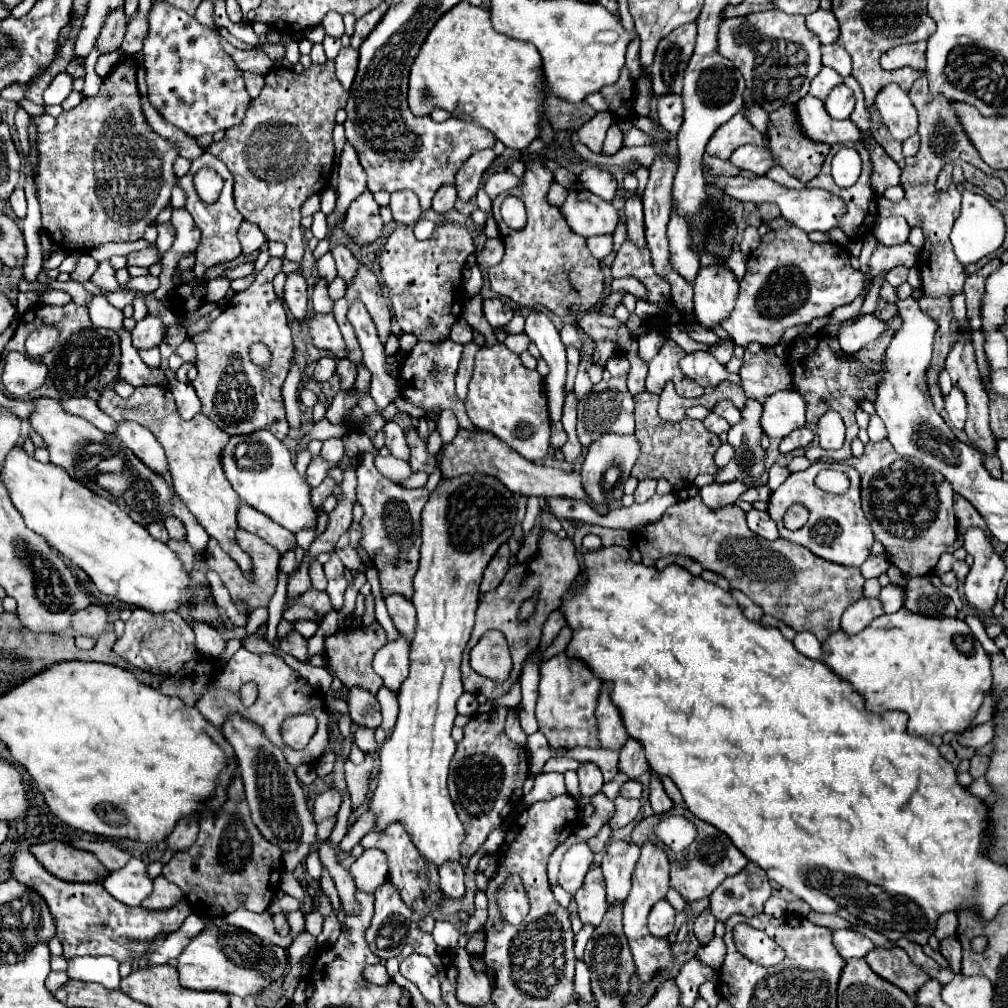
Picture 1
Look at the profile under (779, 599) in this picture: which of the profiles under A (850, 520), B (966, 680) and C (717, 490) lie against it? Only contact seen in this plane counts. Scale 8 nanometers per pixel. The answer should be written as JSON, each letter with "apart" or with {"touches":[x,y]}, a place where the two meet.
{"A":{"touches":[817,555]},"B":{"touches":[829,634]},"C":{"touches":[709,506]}}

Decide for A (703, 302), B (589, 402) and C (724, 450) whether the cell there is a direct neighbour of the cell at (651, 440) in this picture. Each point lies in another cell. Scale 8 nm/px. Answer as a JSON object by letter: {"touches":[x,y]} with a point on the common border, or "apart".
{"A":"apart","B":{"touches":[633,414]},"C":{"touches":[714,458]}}

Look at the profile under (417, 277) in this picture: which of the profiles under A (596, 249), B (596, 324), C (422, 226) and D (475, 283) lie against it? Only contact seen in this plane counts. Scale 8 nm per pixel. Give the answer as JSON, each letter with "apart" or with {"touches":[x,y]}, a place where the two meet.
{"A":"apart","B":"apart","C":{"touches":[426,238]},"D":{"touches":[464,290]}}

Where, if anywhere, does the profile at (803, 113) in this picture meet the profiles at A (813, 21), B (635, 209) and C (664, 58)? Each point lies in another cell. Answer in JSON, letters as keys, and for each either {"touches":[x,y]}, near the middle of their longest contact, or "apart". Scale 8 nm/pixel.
{"A":"apart","B":"apart","C":"apart"}

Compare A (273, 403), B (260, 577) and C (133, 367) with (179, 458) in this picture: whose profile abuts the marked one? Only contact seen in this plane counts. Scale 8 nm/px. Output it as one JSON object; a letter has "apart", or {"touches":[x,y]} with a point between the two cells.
{"A":{"touches":[215,424]},"B":{"touches":[232,558]},"C":{"touches":[151,384]}}

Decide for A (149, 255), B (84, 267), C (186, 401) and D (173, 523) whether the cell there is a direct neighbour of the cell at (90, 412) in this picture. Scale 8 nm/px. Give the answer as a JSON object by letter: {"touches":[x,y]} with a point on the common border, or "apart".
{"A":"apart","B":"apart","C":"apart","D":"apart"}

